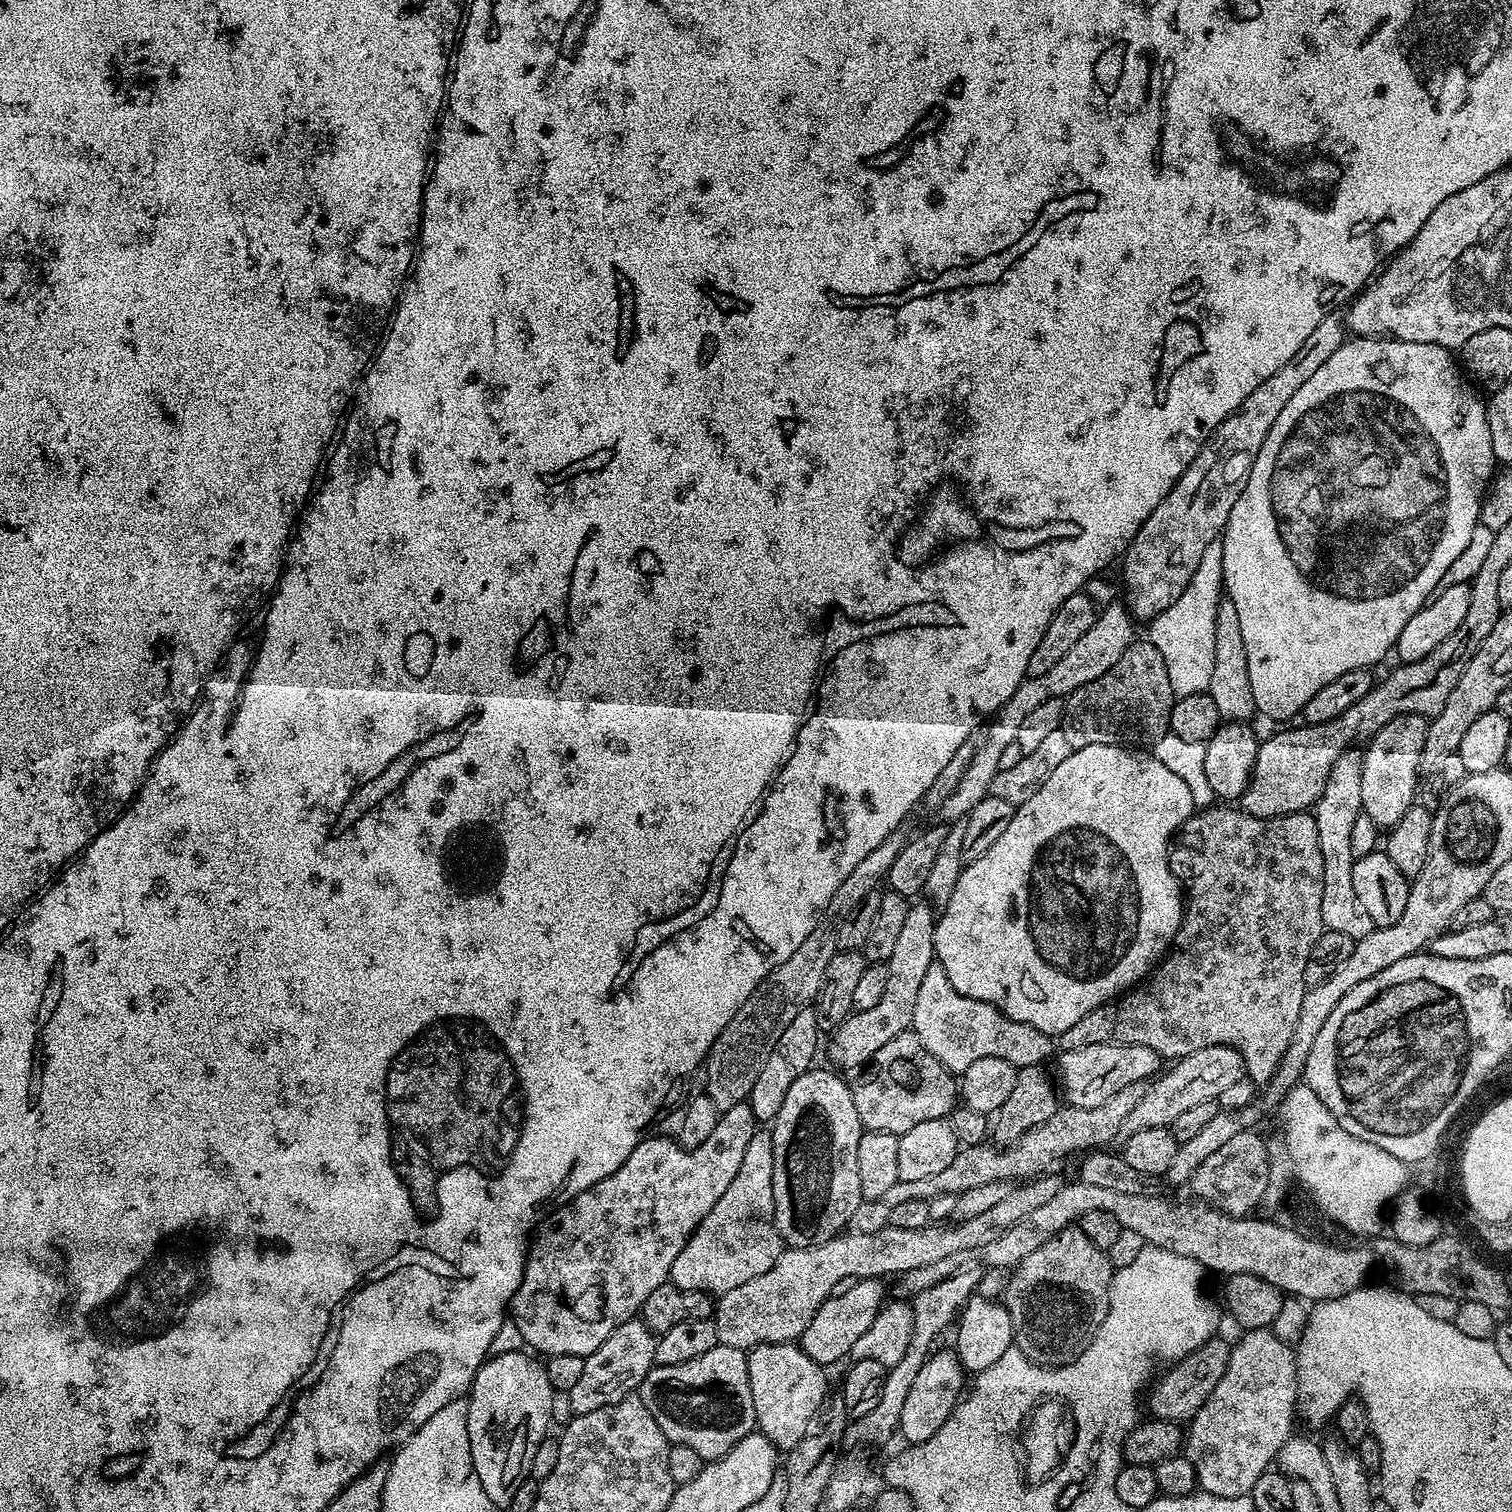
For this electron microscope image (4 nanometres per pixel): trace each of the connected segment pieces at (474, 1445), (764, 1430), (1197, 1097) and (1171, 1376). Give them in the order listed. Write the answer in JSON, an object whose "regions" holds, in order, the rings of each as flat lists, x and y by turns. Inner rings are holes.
{"regions":[[[527,1351,498,1352,484,1361,467,1393,466,1430,470,1434,470,1458,474,1462,474,1474,478,1474,482,1490,486,1490,490,1502,494,1502,497,1509,507,1510,510,1502,514,1502,518,1486,522,1486,522,1482,529,1479,528,1471,530,1462,534,1462,534,1450,549,1435,548,1424,553,1423,554,1393,550,1386,550,1378,546,1378,544,1364,536,1361,539,1359,535,1355]],[[795,1343,760,1344,747,1358,756,1428,777,1450,798,1446,829,1399,827,1371]],[[1206,1046,1194,1054,1179,1057,1173,1064,1176,1065,1168,1073,1165,1071,1145,1089,1142,1102,1130,1110,1129,1117,1120,1127,1121,1137,1138,1134,1138,1130,1168,1128,1184,1111,1199,1106,1201,1102,1219,1101,1222,1090,1230,1090,1234,1082,1245,1079,1246,1076,1244,1059,1238,1050,1230,1046]],[[1213,1338,1207,1340,1198,1350,1194,1350,1186,1358,1175,1361,1172,1368,1164,1377,1161,1375,1155,1381,1152,1392,1151,1415,1158,1420,1171,1420,1173,1422,1188,1422,1198,1414,1198,1410,1214,1394,1214,1386,1222,1382,1222,1374,1226,1374,1226,1366,1230,1362,1232,1344,1229,1341]]]}

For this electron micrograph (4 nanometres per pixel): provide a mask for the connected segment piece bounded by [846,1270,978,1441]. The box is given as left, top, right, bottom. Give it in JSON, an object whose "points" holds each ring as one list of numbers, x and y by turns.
{"points":[[968,1271,956,1272,950,1278,922,1290,922,1294,911,1297,914,1330,910,1338,910,1346,906,1346,906,1354,902,1354,902,1362,898,1362,898,1366,888,1369,886,1386,882,1386,882,1398,878,1402,878,1406,874,1406,874,1410,870,1410,870,1414,866,1414,849,1427,846,1433,849,1441,860,1440,863,1436,873,1436,876,1440,884,1440,891,1432,899,1429,900,1419,902,1418,902,1402,906,1402,906,1393,910,1390,910,1385,914,1383,914,1377,917,1376,918,1370,922,1370,924,1361,928,1359,933,1351,934,1345,932,1343,947,1330,948,1323,950,1323,950,1328,953,1321,957,1319,960,1309,967,1304,968,1299,977,1291,977,1273,974,1274]]}

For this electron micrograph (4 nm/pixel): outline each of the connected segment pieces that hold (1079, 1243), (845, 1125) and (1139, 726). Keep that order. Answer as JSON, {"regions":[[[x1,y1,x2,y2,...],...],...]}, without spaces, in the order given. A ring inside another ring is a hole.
{"regions":[[[1079,1226,1063,1228,1054,1238,1050,1238,1050,1242,1046,1242,1046,1246,1038,1246,1038,1250,1011,1269,1007,1277,1006,1303,1012,1316,1015,1347,1035,1364,1059,1366,1072,1363,1086,1350,1098,1326,1102,1326,1102,1318,1106,1318,1110,1310,1113,1271,1107,1251,1094,1246]],[[816,1066,807,1072,803,1072,798,1078,794,1078,794,1086,790,1086,790,1091,787,1092,786,1099,782,1102,782,1110,778,1110,776,1119,770,1124,770,1131,774,1138,774,1222,776,1229,780,1232,781,1241,790,1248,818,1246,822,1242,833,1240,835,1236,841,1235,849,1227,854,1210,858,1210,862,1199,860,1183,858,1182,858,1142,862,1131,858,1110,854,1106,849,1081,846,1082,840,1077,843,1075,825,1068]],[[1137,639,1126,650,1126,654,1122,654,1122,658,1118,658,1118,662,1114,662,1114,666,1106,670,1106,674,1102,674,1102,678,1094,678,1094,682,1074,690,1064,700,1062,727,1066,734,1066,742,1070,742,1073,750,1099,744,1151,746,1158,742,1158,738,1162,738,1169,732,1168,723,1173,703,1170,674,1166,674,1166,662,1162,654,1158,654,1158,646,1154,646,1151,639]]]}

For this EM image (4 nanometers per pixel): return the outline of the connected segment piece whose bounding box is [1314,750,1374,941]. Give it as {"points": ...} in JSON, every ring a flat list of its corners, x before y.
{"points":[[1359,751,1343,752,1334,762,1334,770,1330,770,1330,778,1326,778,1326,790,1316,799,1314,815,1318,826,1318,846,1322,852,1322,922,1329,932,1350,934,1354,941,1362,939,1373,930,1370,914,1362,902,1358,902,1358,894,1354,894,1354,878,1350,854,1350,833,1354,831,1354,818,1362,815,1362,762,1363,755]]}

